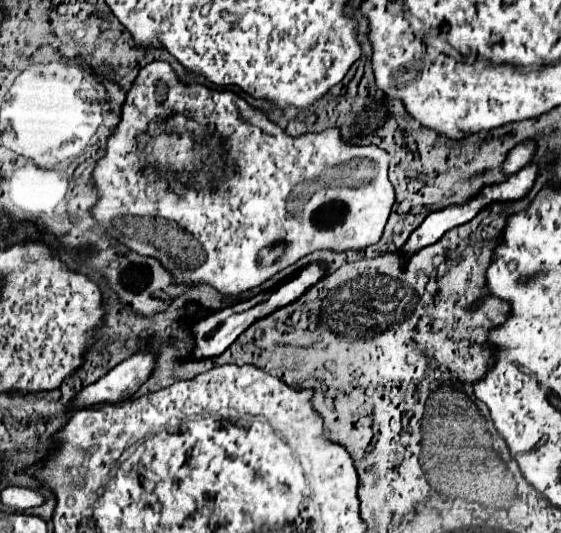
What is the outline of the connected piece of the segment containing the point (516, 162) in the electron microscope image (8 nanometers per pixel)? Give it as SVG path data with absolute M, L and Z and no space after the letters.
M527 140L527 142L515 146L515 148L509 152L509 156L507 156L505 164L503 164L503 172L505 172L505 174L513 174L515 170L527 166L529 160L533 158L533 154L535 154L535 148L537 148L537 144L535 144L533 140Z

